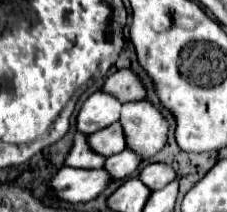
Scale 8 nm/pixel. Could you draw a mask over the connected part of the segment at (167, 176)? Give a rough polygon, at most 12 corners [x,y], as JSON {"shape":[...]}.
{"shape":[[165,163],[145,165],[139,179],[151,189],[163,189],[175,179]]}

